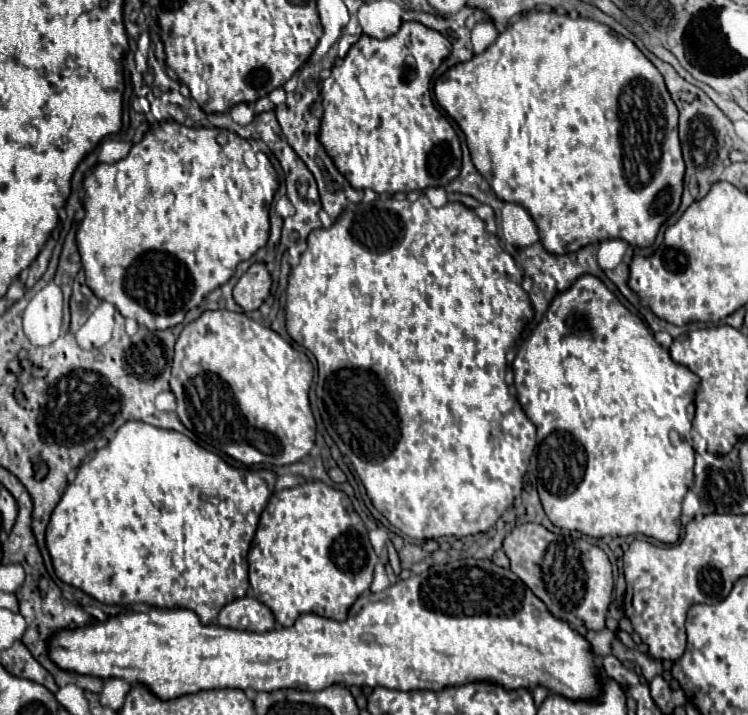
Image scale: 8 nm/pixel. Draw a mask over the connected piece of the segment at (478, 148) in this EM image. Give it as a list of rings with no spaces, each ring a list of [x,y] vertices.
[[[528,12],[520,16],[516,22],[512,22],[504,32],[500,32],[496,42],[486,52],[474,56],[468,62],[456,64],[448,72],[444,72],[434,84],[434,94],[438,104],[454,118],[454,122],[464,132],[476,170],[480,170],[480,174],[488,180],[490,188],[500,200],[520,204],[528,210],[528,214],[532,214],[532,220],[536,222],[540,234],[540,242],[550,254],[576,252],[588,244],[598,244],[610,238],[620,238],[632,246],[648,248],[654,244],[660,226],[680,206],[686,166],[678,138],[678,108],[664,84],[662,74],[634,46],[634,42],[614,34],[608,26],[596,20],[570,18],[556,12]]]

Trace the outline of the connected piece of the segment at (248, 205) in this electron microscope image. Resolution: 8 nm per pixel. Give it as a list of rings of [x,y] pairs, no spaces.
[[[168,120],[168,122],[158,124],[156,130],[150,128],[144,134],[144,138],[130,148],[126,158],[122,158],[114,164],[98,164],[92,170],[92,174],[88,178],[84,178],[84,190],[86,190],[84,212],[86,214],[84,214],[84,220],[80,222],[78,232],[76,232],[76,242],[78,242],[80,256],[82,256],[82,266],[84,266],[84,272],[86,272],[88,288],[100,300],[114,304],[124,318],[132,318],[138,324],[146,326],[148,330],[168,330],[168,328],[174,328],[176,324],[180,324],[188,310],[196,308],[214,288],[226,284],[232,278],[236,266],[242,260],[248,260],[254,252],[258,252],[268,241],[268,230],[270,230],[268,214],[278,188],[277,173],[264,152],[256,154],[258,166],[248,168],[244,164],[244,152],[250,150],[250,148],[252,146],[250,146],[248,140],[240,138],[238,134],[234,134],[230,130],[224,130],[224,128],[190,128],[190,126],[178,124],[174,120]]]

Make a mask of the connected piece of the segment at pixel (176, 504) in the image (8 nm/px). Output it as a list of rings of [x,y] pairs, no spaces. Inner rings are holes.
[[[126,422],[116,436],[112,438],[112,442],[108,442],[108,446],[104,446],[102,450],[96,452],[96,456],[82,464],[78,468],[76,480],[66,488],[64,496],[60,498],[56,510],[52,512],[52,528],[48,526],[48,534],[46,534],[46,544],[52,556],[52,564],[54,564],[54,572],[56,576],[90,594],[92,598],[96,598],[102,604],[148,604],[148,606],[158,606],[164,608],[164,600],[168,608],[186,608],[198,614],[198,618],[204,624],[210,624],[222,606],[226,606],[228,602],[232,602],[238,596],[244,596],[250,588],[248,580],[248,550],[250,550],[250,540],[254,538],[260,514],[268,502],[268,494],[272,492],[270,488],[274,488],[276,482],[276,474],[272,470],[250,470],[250,468],[234,468],[230,466],[226,460],[222,460],[218,454],[198,446],[194,440],[190,440],[188,436],[176,432],[176,430],[164,430],[164,428],[156,428],[150,426],[146,422]],[[202,496],[218,496],[220,502],[214,506],[208,500],[204,500]]]

